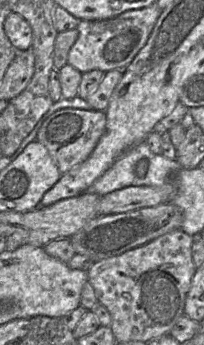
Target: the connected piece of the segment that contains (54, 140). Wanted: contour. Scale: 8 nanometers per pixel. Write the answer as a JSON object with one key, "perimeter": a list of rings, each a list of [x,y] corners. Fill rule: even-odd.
{"perimeter":[[[65,108],[49,116],[39,129],[36,140],[43,144],[61,174],[84,162],[93,152],[106,128],[104,111]]]}

